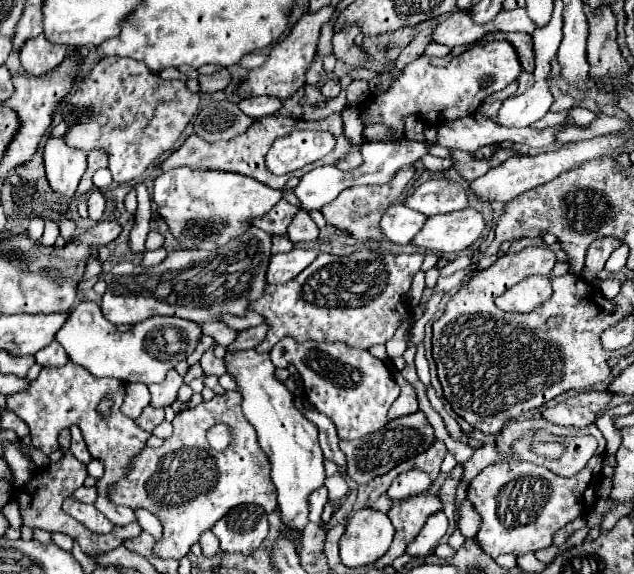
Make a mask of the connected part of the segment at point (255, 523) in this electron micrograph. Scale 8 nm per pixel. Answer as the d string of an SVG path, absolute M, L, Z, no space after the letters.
M241 505L217 521L211 531L221 541L225 553L251 555L267 537L269 523L259 505Z

